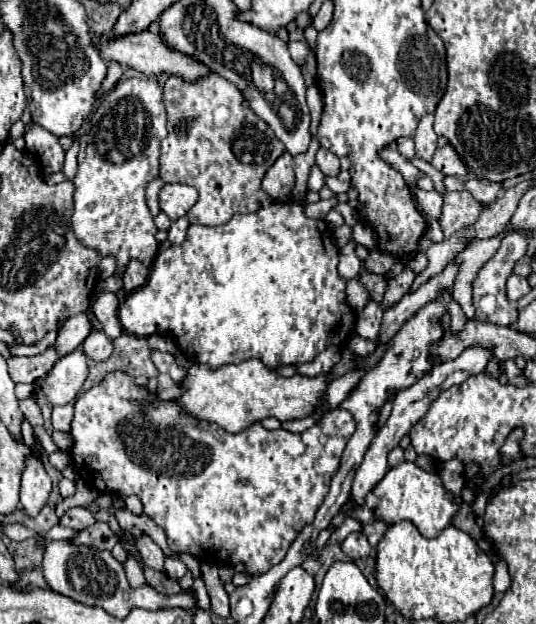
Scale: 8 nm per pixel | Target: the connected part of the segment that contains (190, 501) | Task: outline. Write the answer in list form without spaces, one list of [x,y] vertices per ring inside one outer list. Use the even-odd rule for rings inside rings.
[[[115,371],[109,373],[99,385],[91,387],[87,393],[83,393],[77,403],[75,403],[75,417],[71,423],[71,437],[73,437],[73,447],[71,447],[71,455],[73,455],[73,463],[77,473],[87,479],[89,483],[93,483],[101,493],[121,493],[123,497],[127,495],[137,495],[143,501],[143,509],[145,513],[167,533],[167,543],[169,549],[175,553],[191,553],[197,561],[201,563],[215,563],[215,565],[235,565],[235,563],[245,563],[247,573],[251,575],[261,575],[265,571],[269,571],[273,565],[277,565],[279,561],[283,561],[287,549],[291,547],[291,543],[295,541],[295,537],[299,535],[299,531],[313,523],[317,509],[321,507],[327,489],[329,489],[329,481],[331,477],[337,473],[339,469],[339,461],[343,455],[343,449],[351,437],[351,433],[355,433],[355,419],[351,417],[351,413],[347,413],[345,409],[337,407],[331,409],[323,415],[323,419],[319,419],[311,429],[303,431],[303,433],[291,433],[285,429],[275,429],[275,431],[267,431],[261,423],[253,423],[249,429],[241,431],[241,433],[227,433],[225,429],[217,427],[215,423],[207,423],[207,421],[197,421],[191,415],[183,413],[181,407],[173,401],[163,403],[157,399],[155,393],[149,393],[145,387],[139,387],[133,383],[133,379],[127,373]]]

